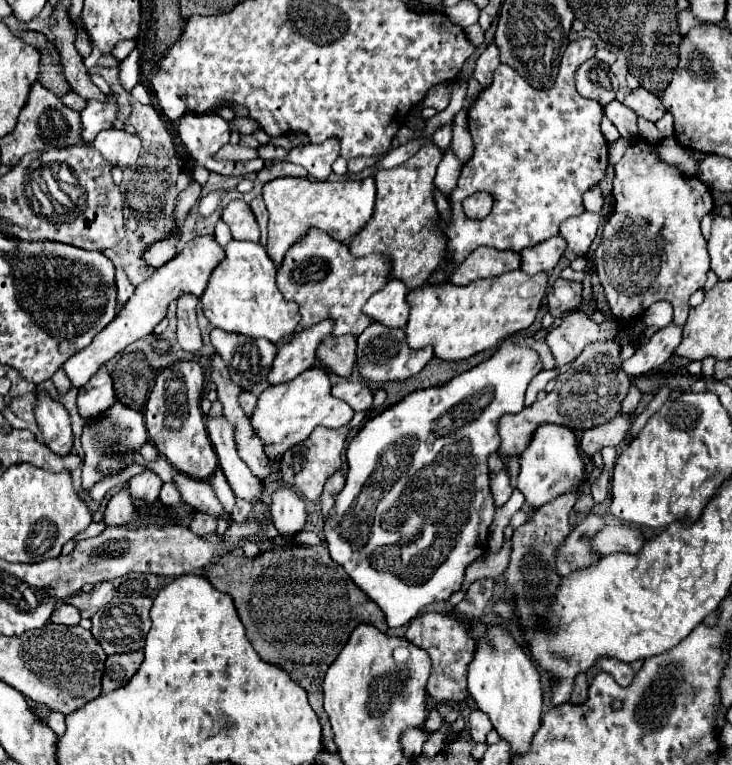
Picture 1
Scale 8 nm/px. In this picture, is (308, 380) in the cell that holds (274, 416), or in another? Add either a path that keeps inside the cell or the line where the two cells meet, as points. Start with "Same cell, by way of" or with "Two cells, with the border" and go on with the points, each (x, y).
Same cell, by way of (296, 397)

